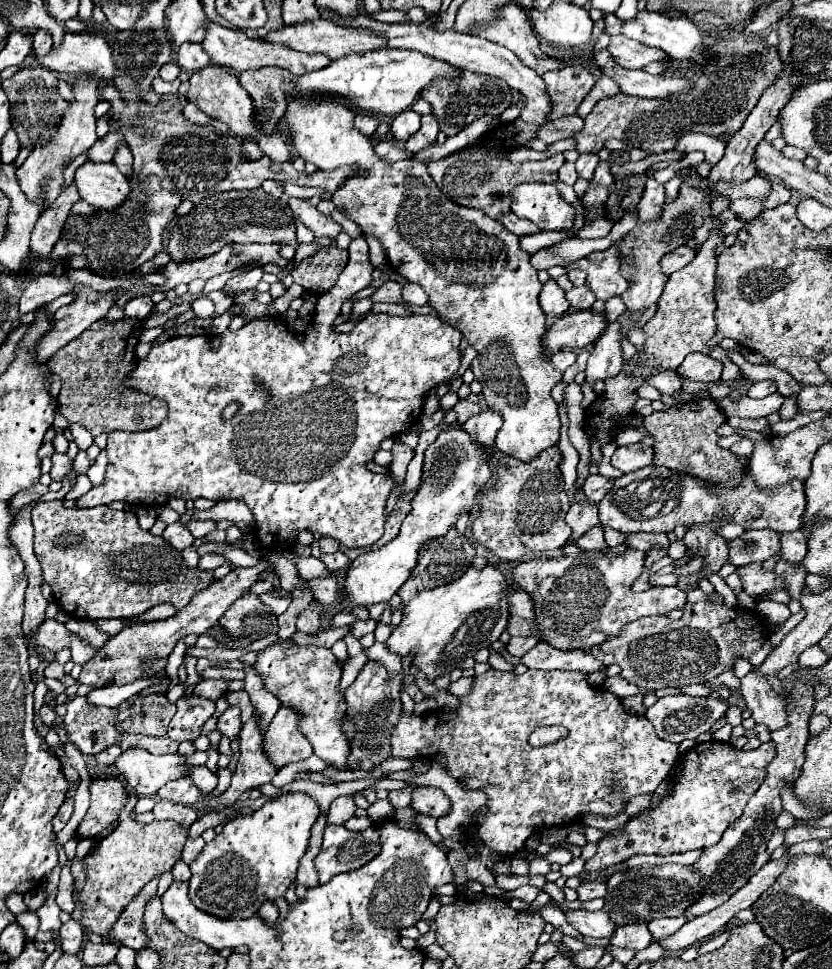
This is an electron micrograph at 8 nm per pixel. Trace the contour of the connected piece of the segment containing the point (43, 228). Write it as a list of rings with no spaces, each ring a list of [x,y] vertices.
[[[71,184],[57,196],[57,200],[47,210],[43,210],[35,230],[31,234],[31,252],[33,254],[43,256],[43,258],[51,254],[55,242],[61,236],[61,222],[67,222],[71,206],[77,200],[79,200],[77,188],[75,188],[75,184]]]

